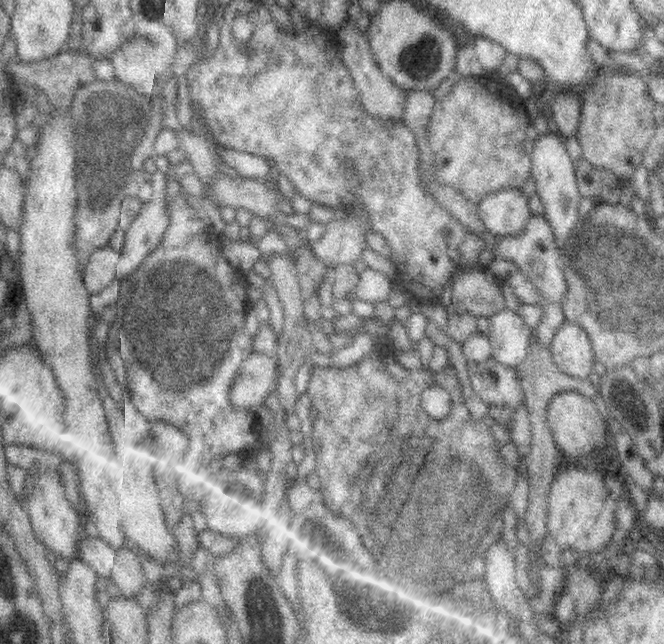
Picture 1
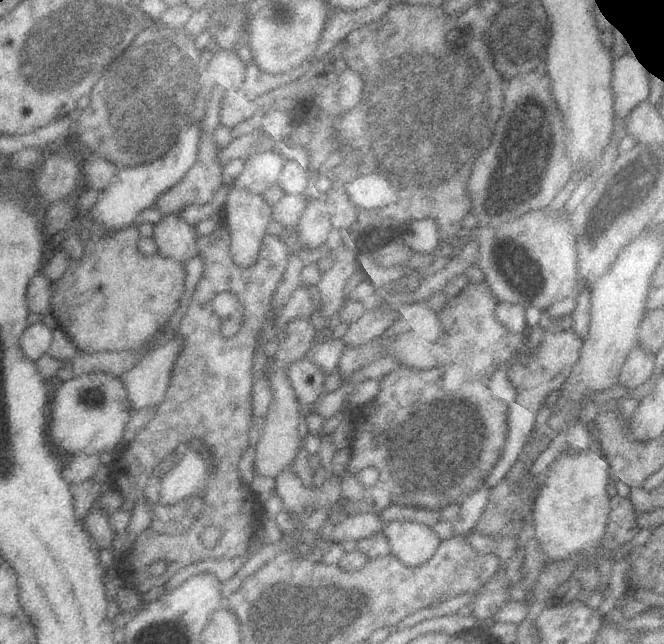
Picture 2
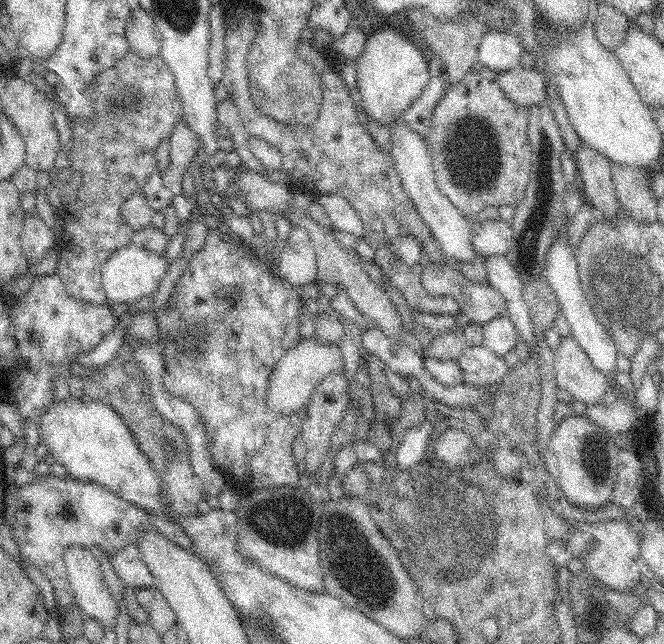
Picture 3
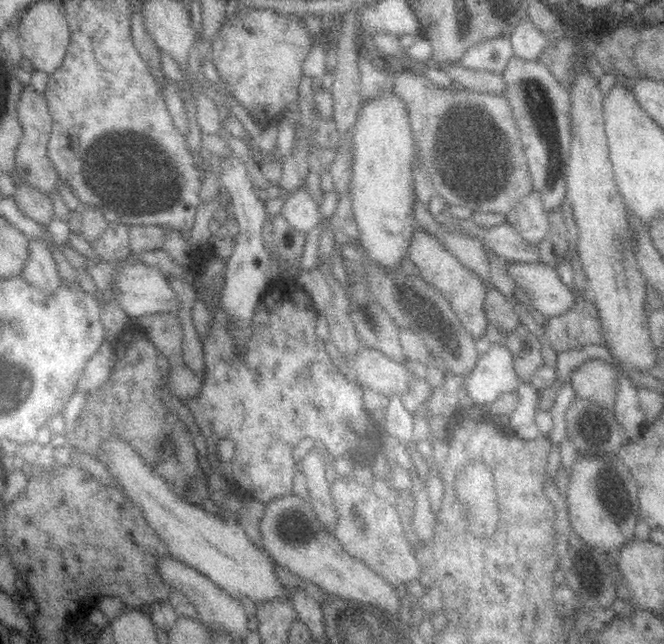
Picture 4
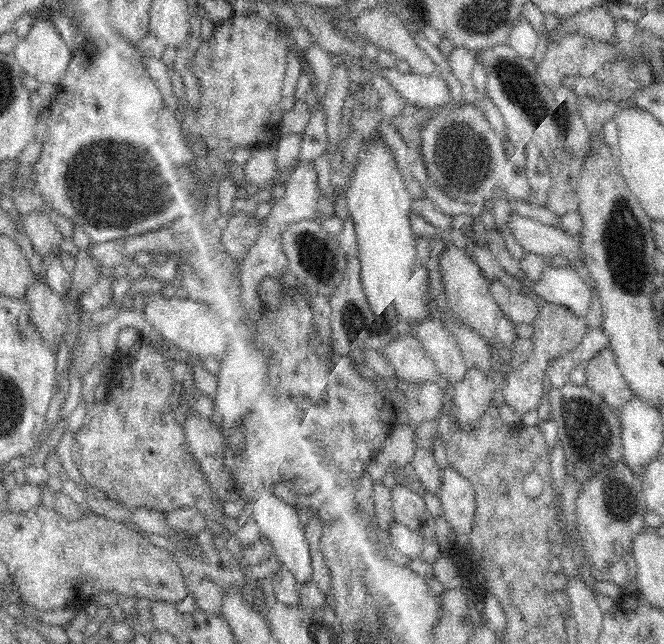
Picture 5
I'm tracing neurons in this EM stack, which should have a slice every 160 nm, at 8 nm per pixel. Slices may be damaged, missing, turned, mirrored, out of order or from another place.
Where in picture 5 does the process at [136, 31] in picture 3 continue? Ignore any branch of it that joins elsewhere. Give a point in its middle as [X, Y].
[168, 21]

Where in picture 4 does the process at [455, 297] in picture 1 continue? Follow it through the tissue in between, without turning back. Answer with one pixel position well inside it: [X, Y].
[501, 314]

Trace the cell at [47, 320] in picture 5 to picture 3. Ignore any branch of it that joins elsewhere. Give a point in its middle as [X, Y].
[36, 237]

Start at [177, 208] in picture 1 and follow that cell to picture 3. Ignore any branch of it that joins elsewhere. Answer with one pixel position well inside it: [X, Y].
[220, 294]

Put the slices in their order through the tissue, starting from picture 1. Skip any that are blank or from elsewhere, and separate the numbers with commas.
1, 2, 3, 4, 5

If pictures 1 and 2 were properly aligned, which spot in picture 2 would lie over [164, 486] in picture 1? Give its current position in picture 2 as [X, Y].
[563, 360]

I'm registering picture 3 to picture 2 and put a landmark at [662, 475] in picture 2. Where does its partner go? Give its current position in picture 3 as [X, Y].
[13, 519]

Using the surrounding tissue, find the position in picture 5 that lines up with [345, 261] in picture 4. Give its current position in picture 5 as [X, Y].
[336, 264]

